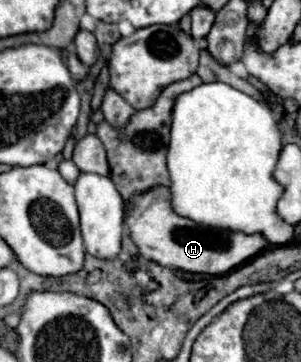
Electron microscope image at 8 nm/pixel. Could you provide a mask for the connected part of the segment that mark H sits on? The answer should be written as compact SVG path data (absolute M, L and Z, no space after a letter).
M153 186L141 194L135 194L125 206L127 206L125 226L139 254L147 260L153 260L173 270L221 276L241 266L241 262L247 262L251 256L259 254L263 248L269 246L265 238L261 238L261 234L247 236L231 230L205 228L189 218L181 218L173 214L173 208L169 206L167 186Z

